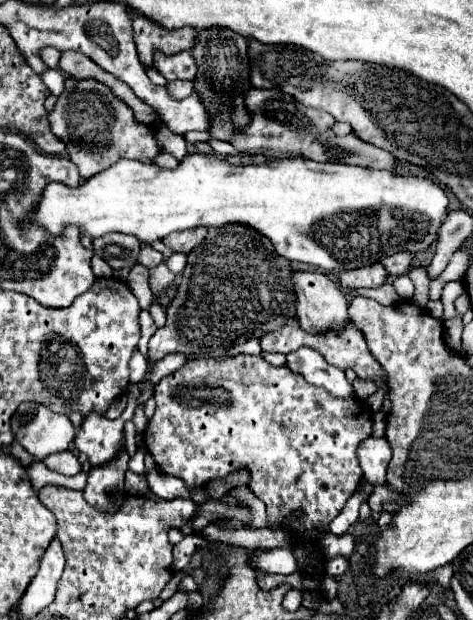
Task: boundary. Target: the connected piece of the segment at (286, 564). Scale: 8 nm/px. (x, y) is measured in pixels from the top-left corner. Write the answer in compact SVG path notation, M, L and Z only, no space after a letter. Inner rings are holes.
M278 547L278 549L268 549L264 553L260 553L258 557L252 559L252 563L264 571L264 573L294 573L298 569L296 559L292 555L292 549L288 547Z

